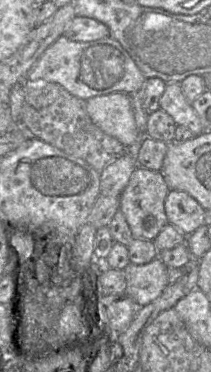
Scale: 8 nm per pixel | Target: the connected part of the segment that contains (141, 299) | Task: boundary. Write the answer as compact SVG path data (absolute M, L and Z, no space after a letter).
M159 257L147 264L129 263L124 269L128 295L138 307L145 306L158 298L169 285L167 267Z

